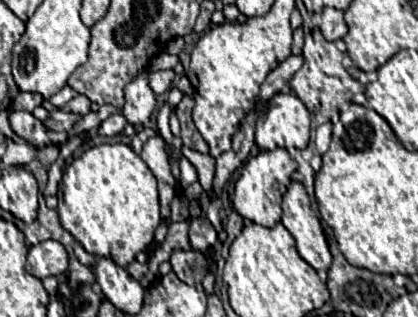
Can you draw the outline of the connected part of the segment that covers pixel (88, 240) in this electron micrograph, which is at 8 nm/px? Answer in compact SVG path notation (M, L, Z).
M100 144L84 150L66 166L58 188L60 222L86 248L88 254L112 258L118 266L126 268L136 258L136 254L144 252L146 246L154 240L154 230L160 224L156 178L144 164L144 160L128 144Z

